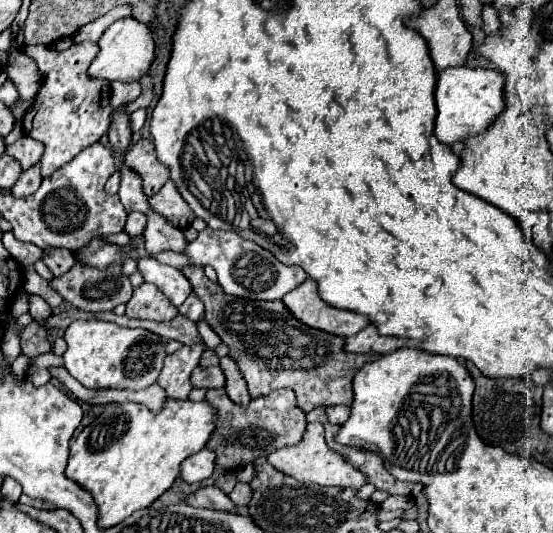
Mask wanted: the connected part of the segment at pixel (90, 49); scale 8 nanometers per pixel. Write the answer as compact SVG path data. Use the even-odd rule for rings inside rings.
M73 43L67 51L61 53L53 45L25 45L23 51L37 63L37 69L43 77L35 103L23 117L23 129L25 135L45 145L45 153L41 157L41 173L43 177L49 177L55 169L109 133L113 119L109 83L105 79L89 77L87 73L93 57L97 55L95 43Z

